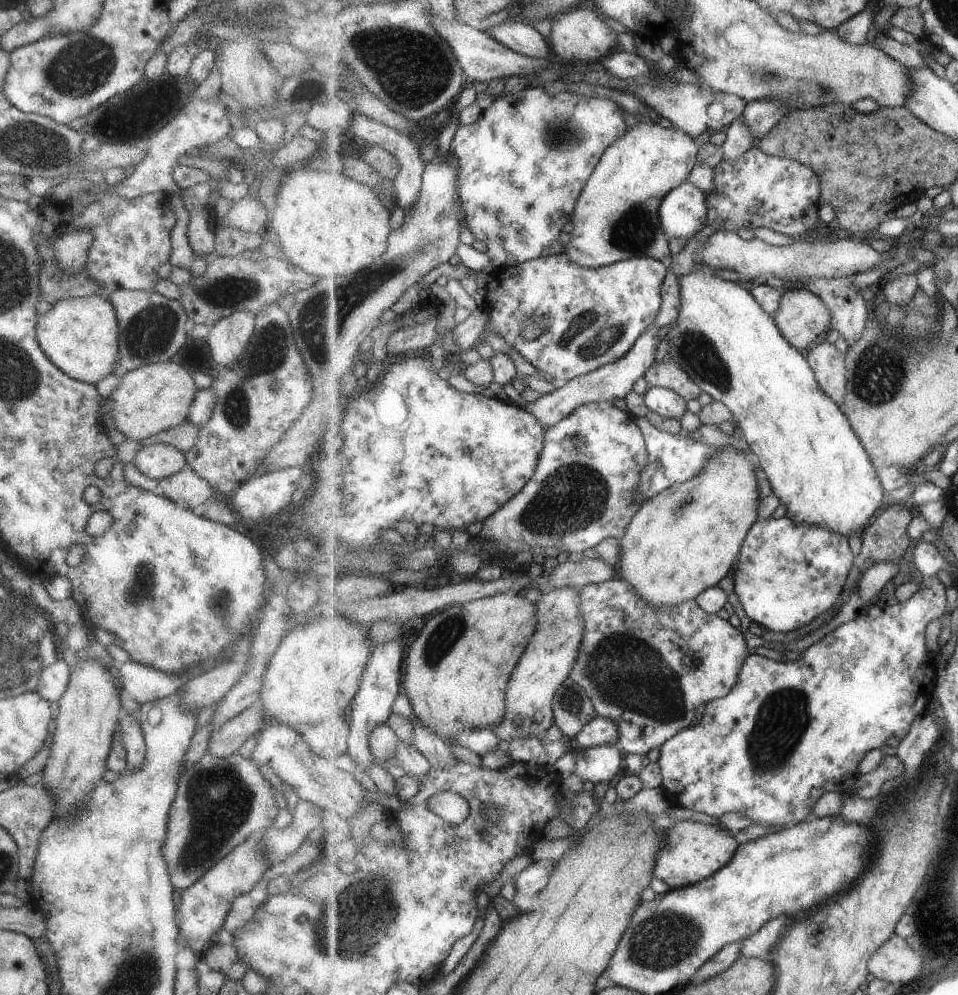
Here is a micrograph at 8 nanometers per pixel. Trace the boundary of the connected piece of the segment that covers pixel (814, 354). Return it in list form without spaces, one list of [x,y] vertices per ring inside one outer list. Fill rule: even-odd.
[[[821,339],[805,355],[816,371],[820,387],[841,406],[848,393],[848,366],[845,353],[836,342]]]

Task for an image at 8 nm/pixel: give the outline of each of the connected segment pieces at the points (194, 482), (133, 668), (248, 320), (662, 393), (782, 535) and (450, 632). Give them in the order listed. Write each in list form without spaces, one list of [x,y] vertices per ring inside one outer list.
[[[187,465],[178,473],[157,481],[156,492],[177,506],[192,509],[214,496],[213,489]]]
[[[127,659],[117,668],[122,690],[140,705],[166,697],[183,684],[179,675],[168,675]]]
[[[232,312],[210,327],[204,340],[208,344],[211,360],[217,368],[227,369],[236,364],[249,344],[254,329],[254,314]]]
[[[649,387],[644,397],[650,410],[662,417],[679,421],[687,412],[687,401],[674,390]]]
[[[785,515],[780,519],[761,519],[752,526],[731,577],[734,579],[734,592],[751,621],[764,631],[793,632],[835,606],[853,564],[855,556],[847,537],[825,527],[799,525]]]
[[[493,591],[493,596],[480,596],[475,602],[468,602],[462,605],[453,605],[451,608],[438,613],[429,619],[423,626],[419,636],[407,649],[406,669],[402,686],[406,696],[411,700],[412,716],[424,727],[433,731],[438,737],[444,738],[449,743],[455,743],[457,737],[467,729],[493,729],[504,721],[507,712],[506,699],[508,694],[508,682],[512,680],[513,673],[516,672],[517,663],[524,656],[525,649],[529,646],[530,640],[536,633],[537,626],[536,603],[529,602],[525,596],[513,593],[499,593]]]

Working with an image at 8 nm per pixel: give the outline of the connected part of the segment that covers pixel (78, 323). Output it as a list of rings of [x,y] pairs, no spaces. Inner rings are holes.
[[[83,295],[52,303],[52,308],[38,316],[34,335],[41,352],[63,374],[94,385],[111,374],[118,357],[118,326],[111,303],[103,297]]]

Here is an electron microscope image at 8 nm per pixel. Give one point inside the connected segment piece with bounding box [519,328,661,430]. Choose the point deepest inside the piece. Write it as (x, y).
(614, 381)

